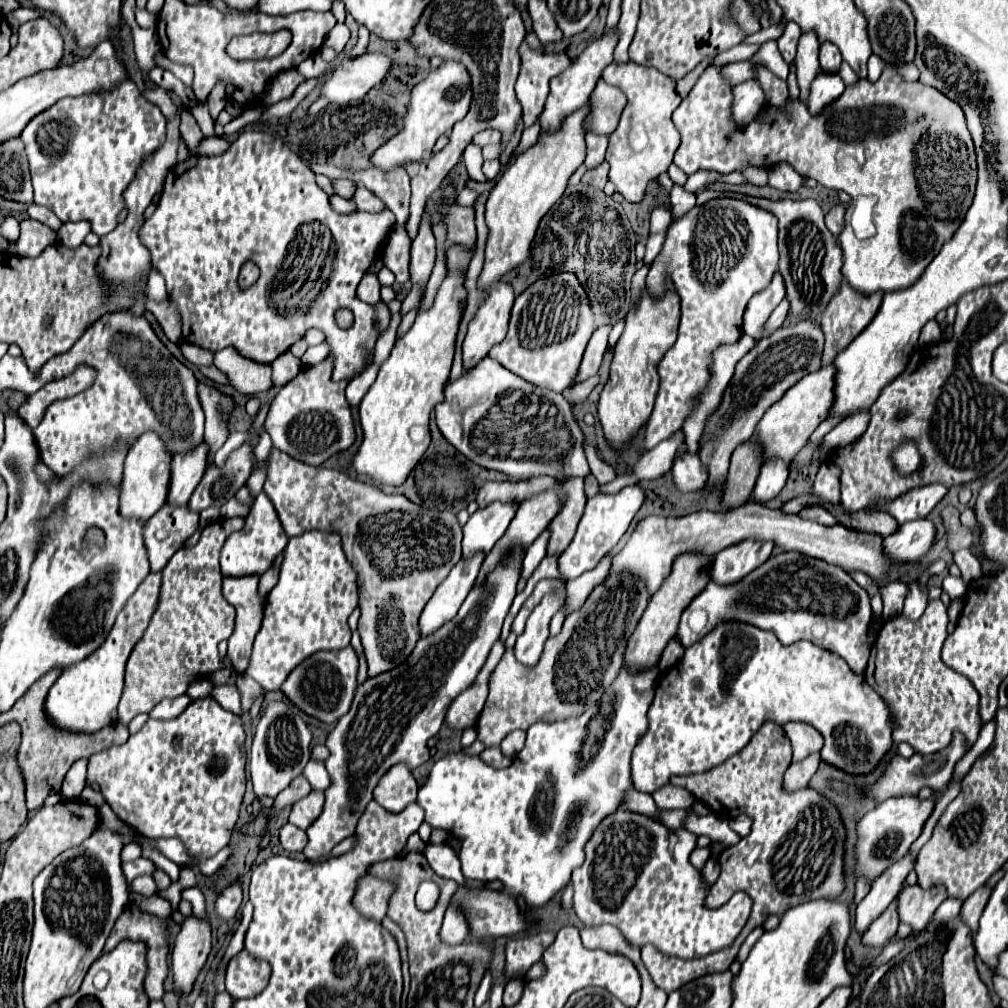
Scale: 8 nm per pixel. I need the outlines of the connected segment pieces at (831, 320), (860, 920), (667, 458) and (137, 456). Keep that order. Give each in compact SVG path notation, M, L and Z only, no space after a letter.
M841 284L841 290L831 298L829 306L825 308L823 316L821 316L821 330L825 334L825 352L823 352L823 366L829 366L833 364L835 356L847 348L855 336L871 322L871 318L875 316L875 312L879 310L879 304L881 304L881 298L883 294L877 292L877 294L869 294L869 296L859 296L859 292L847 288L845 284Z
M903 856L903 860L897 860L887 872L883 872L883 876L879 876L879 880L875 880L875 884L871 884L869 894L855 908L855 930L859 934L863 934L895 900L903 880L913 870L913 862L911 856Z
M675 432L671 438L663 440L661 444L657 444L655 448L651 448L649 452L645 452L641 456L641 460L633 466L633 474L631 476L617 476L611 484L603 486L601 490L605 492L617 492L617 488L627 486L627 484L635 484L639 480L653 480L665 472L669 472L671 468L671 460L675 458L679 446L685 444L685 434Z
M145 432L139 440L131 446L125 458L125 470L121 480L121 494L119 494L119 514L135 520L149 520L163 504L167 496L169 472L171 472L171 452L163 448L163 442L155 432Z

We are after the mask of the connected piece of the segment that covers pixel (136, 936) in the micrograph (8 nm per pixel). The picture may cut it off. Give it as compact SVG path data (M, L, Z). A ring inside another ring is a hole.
M129 904L127 912L123 912L123 916L119 916L119 920L115 922L115 928L113 928L113 932L111 932L111 936L109 936L103 952L113 950L125 938L147 942L147 946L149 946L149 952L147 952L149 972L147 972L147 980L145 980L145 992L147 992L147 996L151 1000L161 1000L163 992L165 992L163 990L163 980L167 976L167 950L169 950L169 944L167 944L167 924L163 920L159 920L157 916L141 912L135 904Z

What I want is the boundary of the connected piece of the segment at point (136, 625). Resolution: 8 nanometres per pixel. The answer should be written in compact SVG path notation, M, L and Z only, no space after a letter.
M151 572L141 582L135 596L131 596L131 600L127 600L123 612L115 620L113 630L109 632L107 640L103 642L103 648L93 652L87 660L75 664L75 668L61 672L61 676L55 680L55 684L51 686L51 690L47 694L47 700L45 700L45 712L47 712L49 722L57 730L65 730L65 732L73 732L73 734L91 734L117 720L117 704L119 704L121 690L123 690L125 662L127 662L135 642L143 636L141 632L149 624L149 618L155 610L157 598L159 598L159 586L161 586L161 574Z

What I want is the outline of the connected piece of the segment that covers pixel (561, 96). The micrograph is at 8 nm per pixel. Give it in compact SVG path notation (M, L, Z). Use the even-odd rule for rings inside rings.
M613 28L613 30L607 30L599 40L595 40L593 44L589 44L589 46L585 48L585 52L575 60L575 64L573 64L571 68L567 68L563 74L555 76L555 78L549 82L549 84L551 84L551 92L549 92L549 96L547 96L545 108L543 108L541 118L539 118L539 122L541 122L541 132L555 132L571 112L575 112L575 110L579 110L579 108L583 108L583 106L587 104L589 94L593 92L597 80L601 78L603 68L613 62L615 36L617 36L615 28Z

